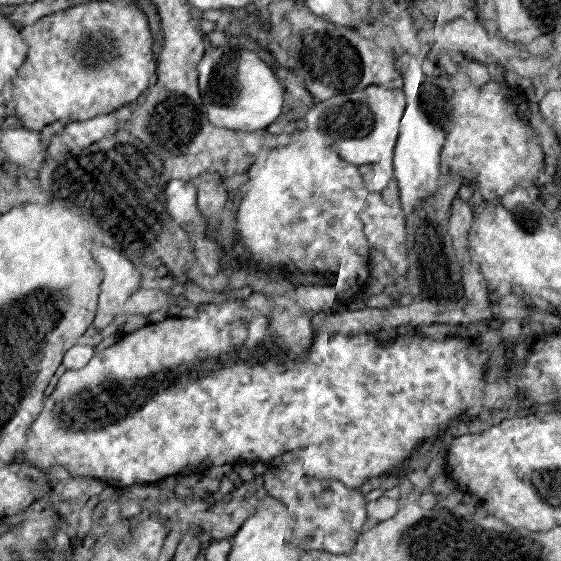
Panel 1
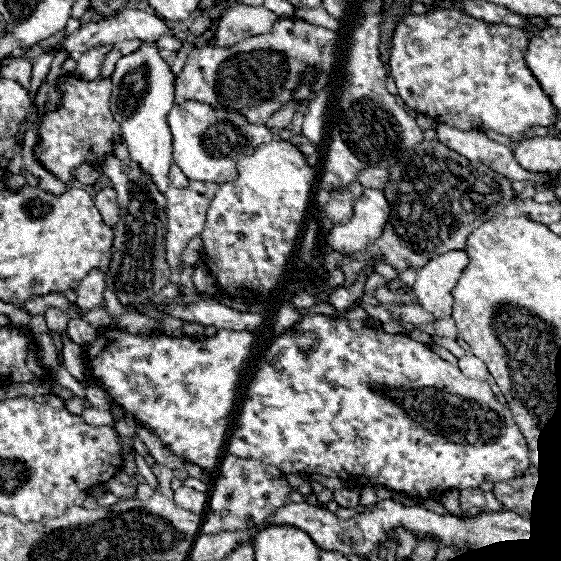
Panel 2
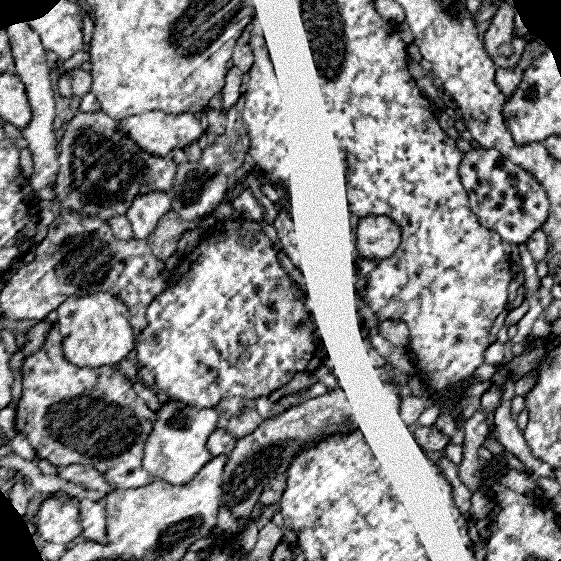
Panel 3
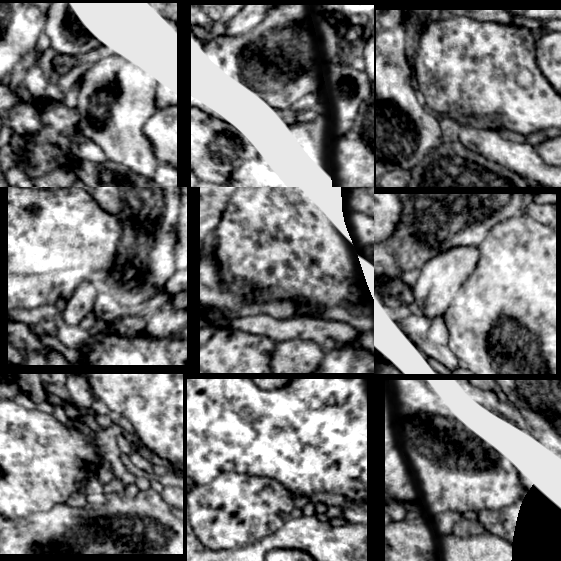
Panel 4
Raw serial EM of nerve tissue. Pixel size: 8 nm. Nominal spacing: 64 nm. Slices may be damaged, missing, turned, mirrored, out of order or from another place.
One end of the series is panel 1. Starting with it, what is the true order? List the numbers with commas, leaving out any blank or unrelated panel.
1, 2, 4, 3

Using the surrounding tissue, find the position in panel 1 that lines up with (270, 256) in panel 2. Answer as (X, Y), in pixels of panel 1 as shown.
(313, 235)

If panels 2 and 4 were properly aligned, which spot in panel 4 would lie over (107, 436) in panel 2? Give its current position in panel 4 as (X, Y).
(87, 435)

